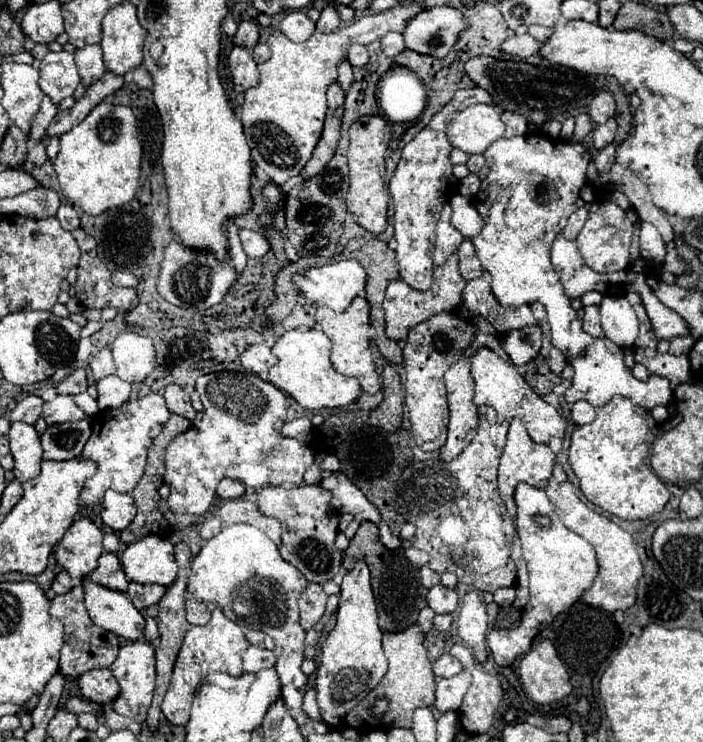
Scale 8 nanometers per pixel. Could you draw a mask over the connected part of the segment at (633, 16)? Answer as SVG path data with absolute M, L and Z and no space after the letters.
M626 1L614 21L616 29L638 29L650 37L656 37L660 41L672 41L674 27L668 21L666 13L660 13L644 3Z

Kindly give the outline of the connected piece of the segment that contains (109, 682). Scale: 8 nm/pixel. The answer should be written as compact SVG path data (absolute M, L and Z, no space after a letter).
M106 667L104 669L90 669L88 673L82 673L78 677L78 685L80 685L82 695L98 705L100 703L110 705L112 699L116 699L120 693L118 681L114 679L112 671Z

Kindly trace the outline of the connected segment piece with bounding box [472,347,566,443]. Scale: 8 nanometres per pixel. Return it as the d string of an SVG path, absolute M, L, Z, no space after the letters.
M482 347L472 355L472 377L476 383L474 391L474 403L476 405L490 405L496 409L498 419L522 419L532 441L536 443L548 443L550 437L564 437L566 424L564 419L558 415L558 411L546 403L526 381L524 377L516 371L516 367L496 355L492 349Z

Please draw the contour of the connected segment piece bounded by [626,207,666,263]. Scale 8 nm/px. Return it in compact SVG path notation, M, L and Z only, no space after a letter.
M626 209L626 217L636 223L640 227L640 253L644 259L652 259L656 263L662 263L666 257L666 243L662 241L658 229L642 219L638 219L638 215L634 213L634 209Z

